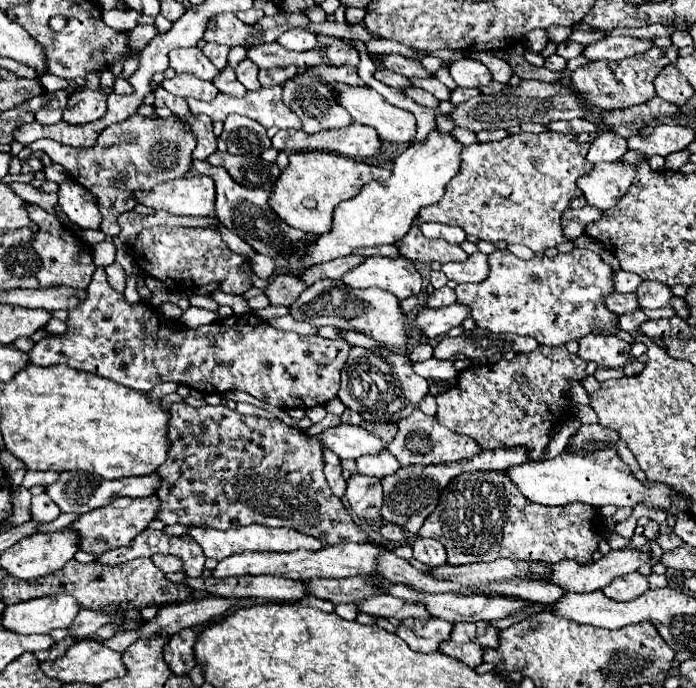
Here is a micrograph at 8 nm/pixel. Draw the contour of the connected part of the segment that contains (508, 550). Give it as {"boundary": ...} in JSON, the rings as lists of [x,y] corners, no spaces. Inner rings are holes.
{"boundary":[[[467,471],[449,481],[435,511],[425,519],[419,535],[437,537],[447,549],[449,565],[467,565],[479,561],[495,561],[501,557],[507,559],[539,559],[547,563],[559,563],[563,559],[573,559],[579,565],[593,563],[591,555],[599,549],[599,515],[597,509],[585,505],[569,507],[545,507],[531,503],[521,495],[517,485],[505,475],[505,471]]]}

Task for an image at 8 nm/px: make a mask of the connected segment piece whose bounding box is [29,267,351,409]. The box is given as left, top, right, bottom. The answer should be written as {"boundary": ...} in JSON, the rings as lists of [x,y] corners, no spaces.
{"boundary":[[[103,267],[93,273],[93,279],[87,287],[87,301],[81,307],[69,311],[69,333],[53,335],[51,339],[43,339],[35,343],[29,351],[29,359],[35,365],[69,365],[79,371],[95,373],[105,379],[111,379],[119,385],[151,391],[159,381],[175,381],[181,385],[189,385],[203,393],[225,393],[231,389],[245,391],[269,405],[291,409],[291,407],[315,407],[325,405],[339,391],[339,373],[345,365],[351,345],[343,339],[323,339],[319,335],[301,337],[297,333],[287,333],[273,329],[267,321],[249,315],[231,315],[227,319],[217,319],[209,325],[201,325],[197,329],[189,329],[179,321],[171,321],[161,315],[159,309],[139,305],[129,305],[125,297],[113,291],[105,279]]]}

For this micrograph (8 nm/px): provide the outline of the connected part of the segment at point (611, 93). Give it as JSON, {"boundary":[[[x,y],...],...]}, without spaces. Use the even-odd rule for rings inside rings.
{"boundary":[[[671,45],[667,49],[659,49],[659,47],[651,47],[641,55],[635,57],[627,57],[621,61],[593,61],[585,67],[579,67],[577,71],[571,73],[571,81],[573,81],[573,89],[583,95],[583,99],[589,101],[589,105],[599,107],[599,109],[627,109],[639,103],[645,103],[649,99],[655,97],[655,87],[653,87],[653,79],[657,77],[657,73],[669,65],[677,61],[677,47]]]}

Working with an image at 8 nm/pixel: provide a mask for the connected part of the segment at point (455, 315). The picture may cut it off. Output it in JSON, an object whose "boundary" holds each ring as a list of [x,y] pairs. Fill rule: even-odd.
{"boundary":[[[453,303],[449,307],[441,307],[441,309],[423,309],[417,319],[415,325],[423,331],[423,335],[427,335],[429,339],[433,337],[443,337],[449,333],[449,329],[463,325],[463,321],[467,317],[471,317],[469,313],[471,309],[467,305],[461,303]]]}

